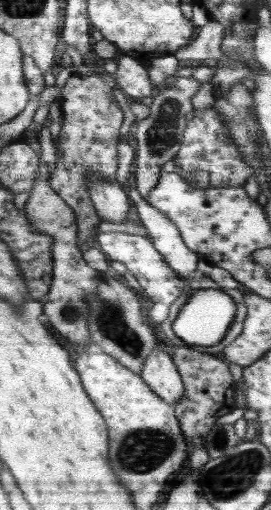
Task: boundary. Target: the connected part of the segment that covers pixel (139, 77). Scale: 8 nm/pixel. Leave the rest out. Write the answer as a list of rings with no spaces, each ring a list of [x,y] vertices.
[[[121,54],[117,58],[116,83],[124,95],[136,99],[150,97],[152,94],[152,81],[146,68],[138,59]]]

